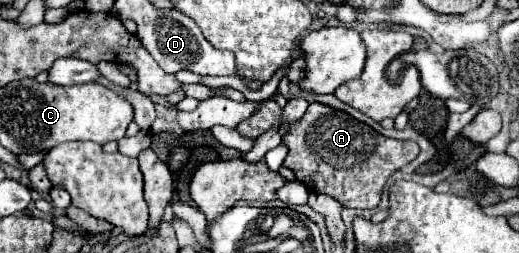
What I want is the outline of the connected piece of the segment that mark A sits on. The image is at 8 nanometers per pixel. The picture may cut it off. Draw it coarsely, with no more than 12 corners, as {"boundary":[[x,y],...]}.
{"boundary":[[313,102],[283,134],[311,192],[377,208],[417,158],[347,112]]}

